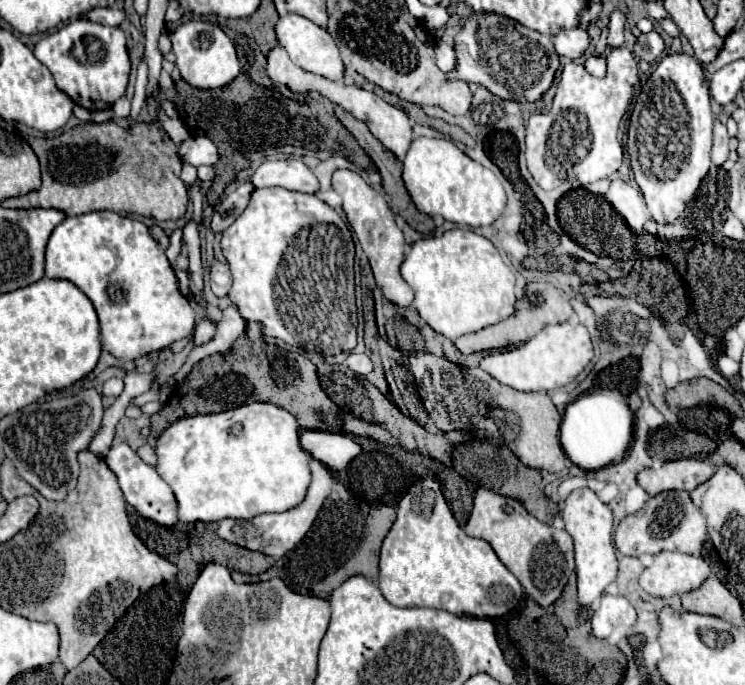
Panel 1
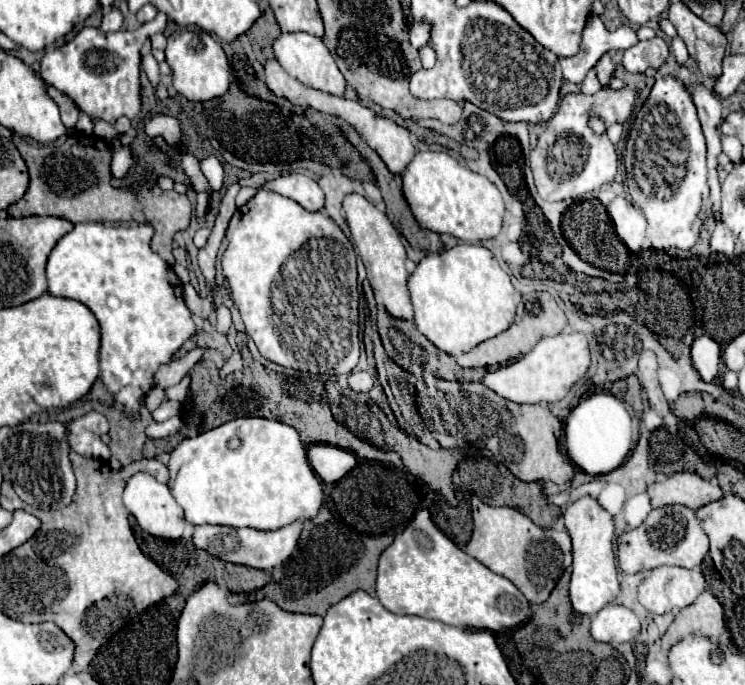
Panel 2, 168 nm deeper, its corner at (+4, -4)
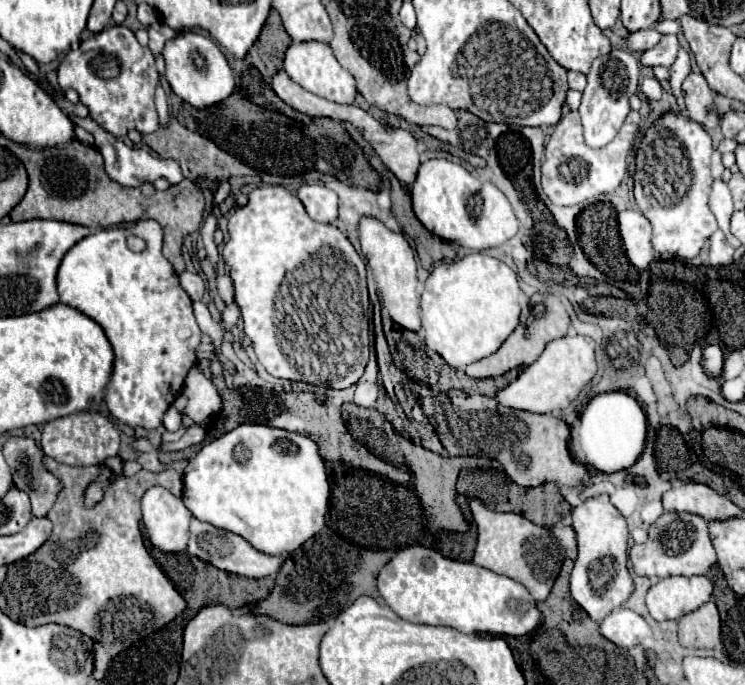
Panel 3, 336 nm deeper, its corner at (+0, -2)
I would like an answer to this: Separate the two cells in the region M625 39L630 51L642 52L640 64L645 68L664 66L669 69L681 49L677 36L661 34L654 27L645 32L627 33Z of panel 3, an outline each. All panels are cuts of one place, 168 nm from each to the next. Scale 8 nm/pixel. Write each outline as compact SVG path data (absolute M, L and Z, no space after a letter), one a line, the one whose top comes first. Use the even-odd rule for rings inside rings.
M651 27L651 29L645 29L645 32L627 33L625 39L630 51L646 52L658 45L663 35Z
M671 34L663 35L662 41L659 41L658 45L646 50L646 52L642 52L640 64L645 68L664 66L669 69L680 52L679 45L677 36Z

